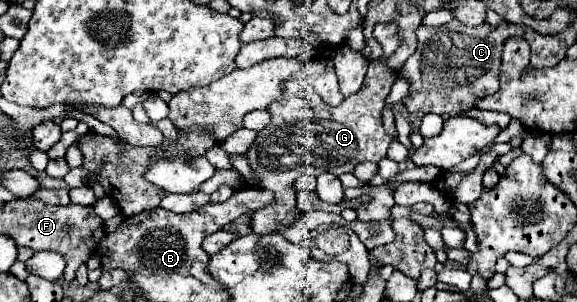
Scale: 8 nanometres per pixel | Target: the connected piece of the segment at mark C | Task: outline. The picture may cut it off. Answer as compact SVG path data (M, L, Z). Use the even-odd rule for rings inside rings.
M452 20L436 28L420 25L416 35L420 50L416 50L410 56L410 64L402 68L402 74L410 76L412 82L412 88L404 98L408 114L422 118L428 112L448 112L454 116L454 112L470 110L478 98L498 92L502 48L506 38L518 36L518 26L510 22L502 22L496 28L490 24L466 26L458 20Z

